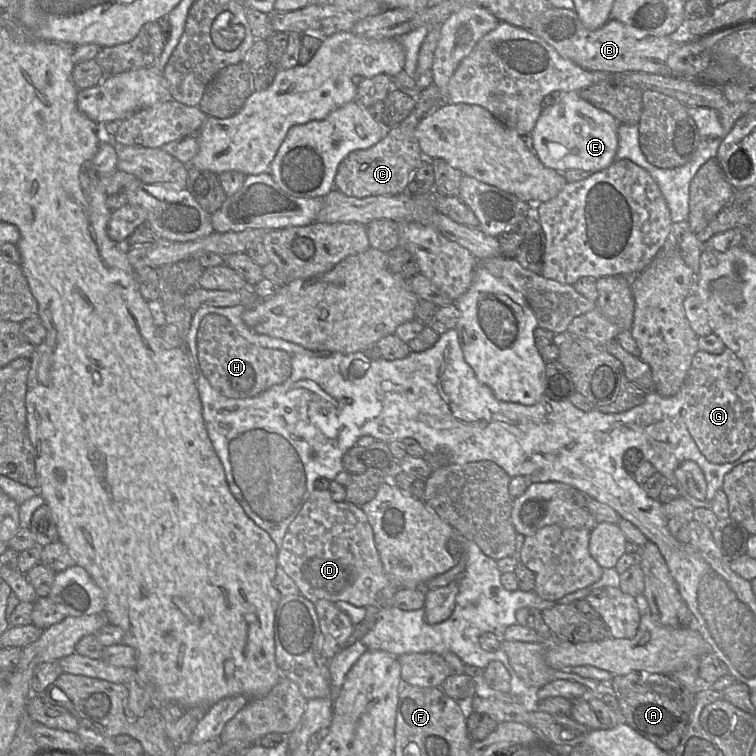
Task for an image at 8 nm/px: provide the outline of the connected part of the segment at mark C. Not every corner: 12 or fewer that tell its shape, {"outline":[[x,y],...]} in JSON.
{"outline":[[423,85],[407,118],[340,163],[334,189],[355,198],[405,193],[425,159],[415,135],[443,104]]}

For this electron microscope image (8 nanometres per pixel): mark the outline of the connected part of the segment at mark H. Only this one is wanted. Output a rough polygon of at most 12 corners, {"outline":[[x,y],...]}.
{"outline":[[205,315],[198,362],[215,390],[254,397],[291,374],[290,354]]}

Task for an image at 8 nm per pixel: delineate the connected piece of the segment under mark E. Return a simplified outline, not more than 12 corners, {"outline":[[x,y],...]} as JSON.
{"outline":[[563,92],[531,149],[560,173],[616,160],[615,117]]}

